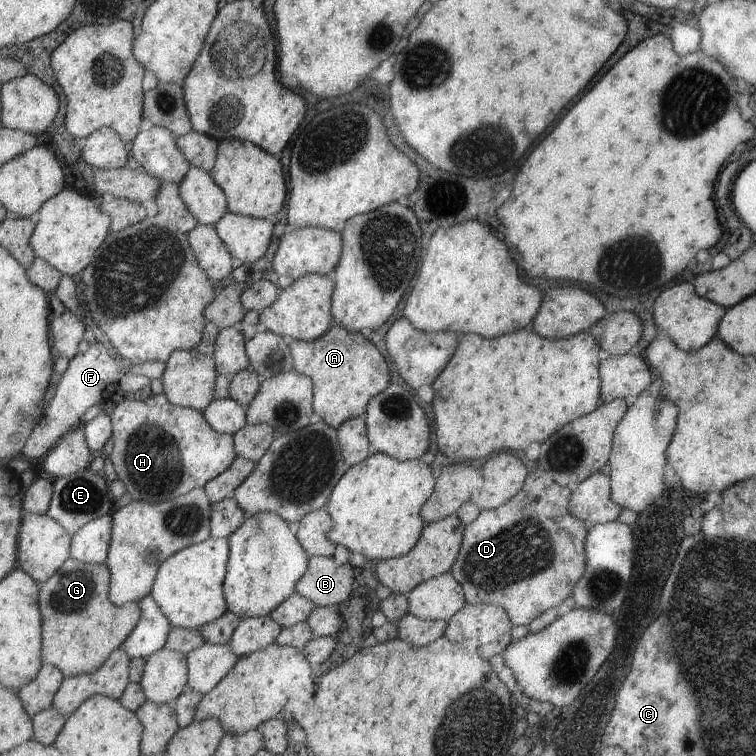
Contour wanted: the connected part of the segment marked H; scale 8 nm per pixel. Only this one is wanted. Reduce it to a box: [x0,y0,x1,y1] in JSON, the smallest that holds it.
[107,392,236,504]

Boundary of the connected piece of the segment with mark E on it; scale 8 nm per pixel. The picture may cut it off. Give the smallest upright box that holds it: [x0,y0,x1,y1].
[46,468,113,536]

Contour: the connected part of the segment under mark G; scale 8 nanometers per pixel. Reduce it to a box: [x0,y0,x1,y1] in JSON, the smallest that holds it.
[38,558,141,677]

